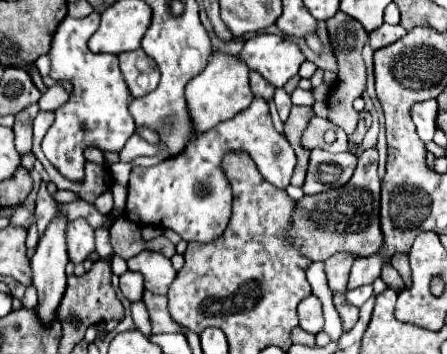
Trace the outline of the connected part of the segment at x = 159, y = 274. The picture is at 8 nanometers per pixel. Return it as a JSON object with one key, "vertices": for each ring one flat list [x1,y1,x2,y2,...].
{"vertices":[[143,250,137,256,129,258,127,264,129,264,129,270,143,274,145,288,153,294,165,294,175,278,171,260,159,252]]}

